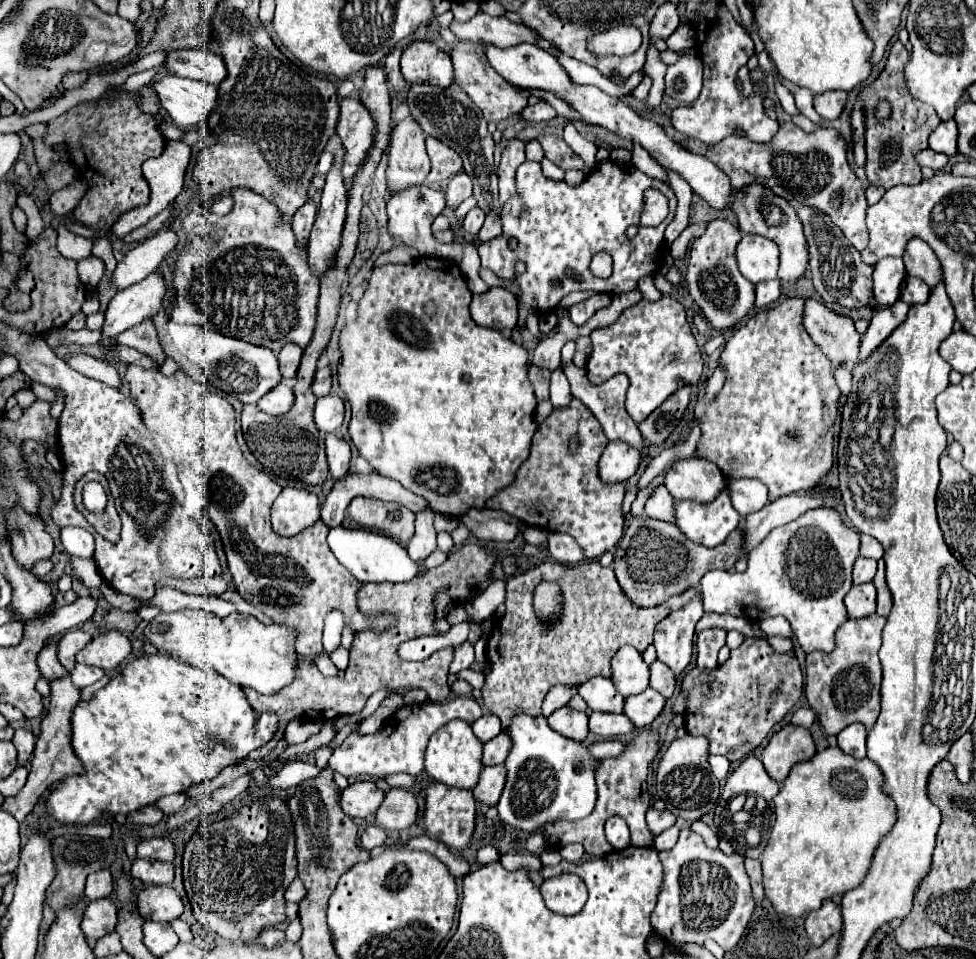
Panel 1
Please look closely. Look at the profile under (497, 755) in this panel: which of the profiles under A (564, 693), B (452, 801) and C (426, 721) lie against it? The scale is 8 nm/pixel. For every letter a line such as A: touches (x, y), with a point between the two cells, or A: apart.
A: apart
B: apart
C: apart

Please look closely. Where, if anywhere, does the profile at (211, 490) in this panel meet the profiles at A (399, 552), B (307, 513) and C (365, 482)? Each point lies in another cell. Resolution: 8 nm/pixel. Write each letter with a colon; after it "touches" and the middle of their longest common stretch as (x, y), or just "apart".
A: touches (339, 561)
B: touches (271, 521)
C: touches (325, 523)

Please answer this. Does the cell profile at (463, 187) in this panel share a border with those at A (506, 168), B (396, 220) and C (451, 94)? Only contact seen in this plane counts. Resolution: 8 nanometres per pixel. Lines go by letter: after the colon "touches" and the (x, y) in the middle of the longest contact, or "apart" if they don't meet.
A: apart
B: touches (444, 199)
C: touches (470, 179)

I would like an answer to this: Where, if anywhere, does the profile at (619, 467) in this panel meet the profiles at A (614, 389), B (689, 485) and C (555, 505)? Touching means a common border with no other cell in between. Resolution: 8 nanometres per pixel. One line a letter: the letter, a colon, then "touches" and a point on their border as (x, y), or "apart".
A: touches (627, 443)
B: apart
C: touches (598, 469)

